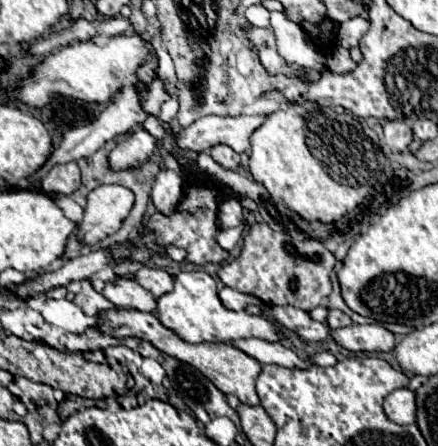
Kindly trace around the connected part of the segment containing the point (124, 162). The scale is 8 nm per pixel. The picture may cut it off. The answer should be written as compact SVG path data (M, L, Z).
M145 129L133 131L125 141L119 141L107 155L107 163L113 171L125 171L143 167L157 151L159 141Z

